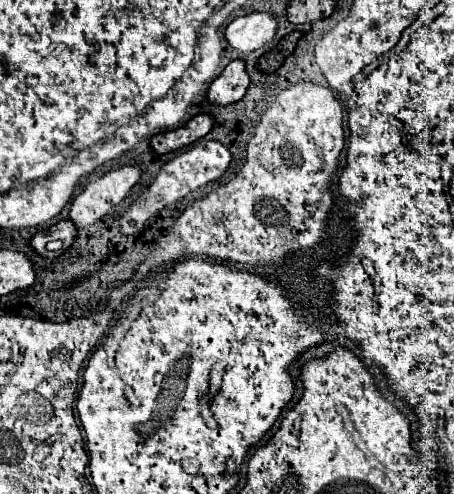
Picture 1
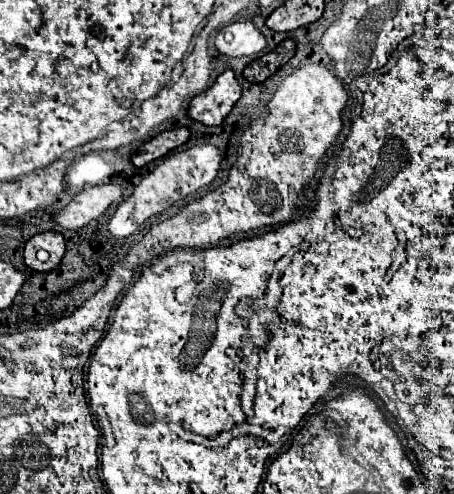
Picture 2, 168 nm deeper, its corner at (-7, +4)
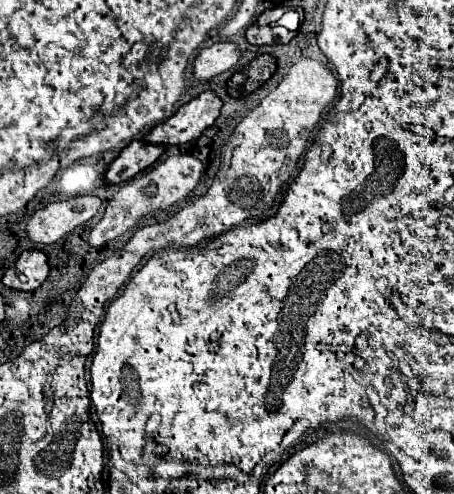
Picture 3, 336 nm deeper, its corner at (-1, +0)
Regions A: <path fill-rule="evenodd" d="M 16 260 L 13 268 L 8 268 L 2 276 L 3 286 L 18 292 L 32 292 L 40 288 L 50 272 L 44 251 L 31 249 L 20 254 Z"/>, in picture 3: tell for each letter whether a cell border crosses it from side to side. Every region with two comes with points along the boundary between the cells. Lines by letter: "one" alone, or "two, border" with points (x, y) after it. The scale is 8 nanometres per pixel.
A: one

